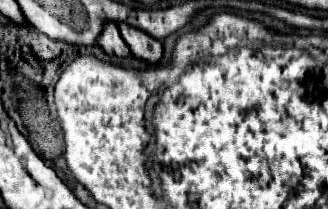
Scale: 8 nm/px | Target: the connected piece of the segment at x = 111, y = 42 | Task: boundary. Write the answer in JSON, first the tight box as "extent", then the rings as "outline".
{"extent":[98,21,130,57],"outline":[[[112,21],[104,23],[104,29],[98,37],[98,45],[108,53],[108,55],[118,55],[118,57],[130,57],[130,49],[124,43],[124,39],[118,33],[118,27]]]}

